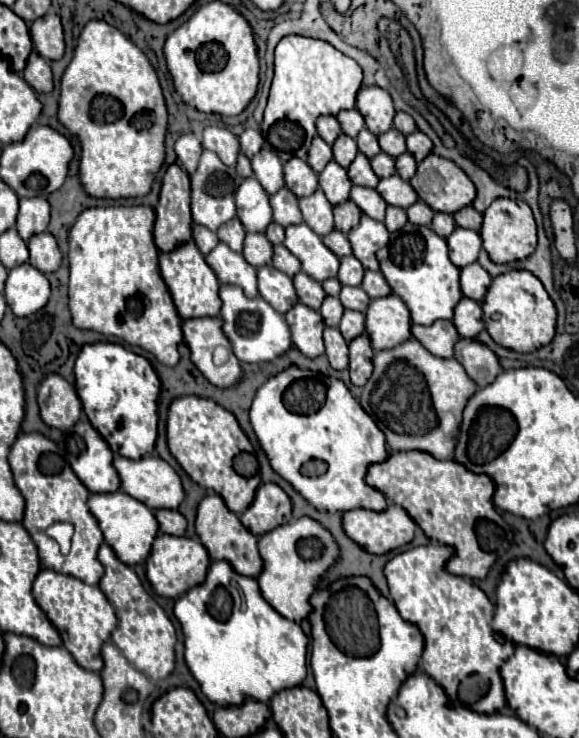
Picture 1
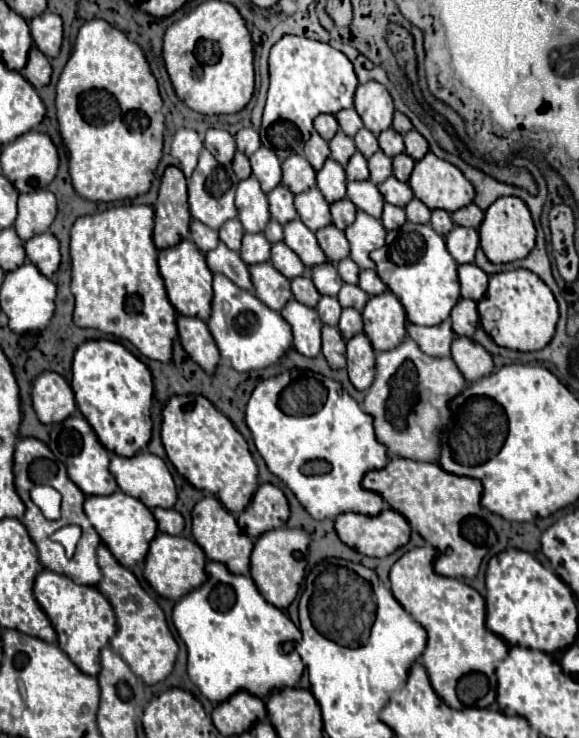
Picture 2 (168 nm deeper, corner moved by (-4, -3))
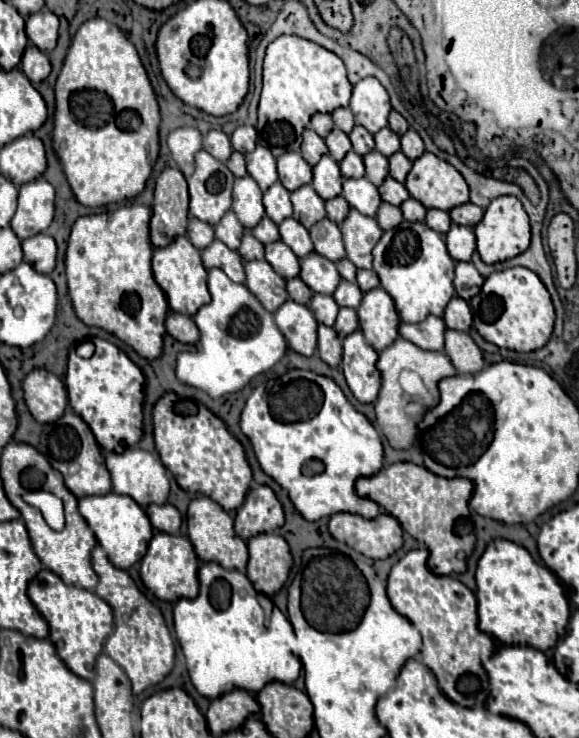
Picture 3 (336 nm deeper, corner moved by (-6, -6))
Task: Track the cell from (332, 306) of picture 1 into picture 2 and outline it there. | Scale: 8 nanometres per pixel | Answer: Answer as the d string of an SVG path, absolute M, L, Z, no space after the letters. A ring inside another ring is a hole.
M322 295L320 301L318 301L318 305L316 305L316 311L318 311L322 323L336 327L338 319L340 319L340 313L342 313L342 307L340 307L340 303L338 303L336 297Z

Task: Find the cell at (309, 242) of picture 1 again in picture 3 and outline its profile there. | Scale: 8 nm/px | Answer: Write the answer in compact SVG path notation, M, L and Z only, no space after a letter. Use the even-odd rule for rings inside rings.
M286 218L280 226L280 240L292 248L298 258L304 258L314 252L314 244L310 240L310 232L294 218Z

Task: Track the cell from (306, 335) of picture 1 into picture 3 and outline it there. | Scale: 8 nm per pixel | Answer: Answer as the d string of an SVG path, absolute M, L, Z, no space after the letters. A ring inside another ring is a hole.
M286 300L274 314L274 320L294 352L302 356L314 354L318 342L318 320L308 306Z

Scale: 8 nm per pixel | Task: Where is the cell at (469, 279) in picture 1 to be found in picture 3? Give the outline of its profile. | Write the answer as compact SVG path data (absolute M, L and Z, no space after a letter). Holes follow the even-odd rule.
M462 262L462 264L456 264L456 278L454 278L454 288L456 288L456 294L464 300L470 300L474 298L480 288L484 284L484 278L480 276L480 272L472 266L472 262Z

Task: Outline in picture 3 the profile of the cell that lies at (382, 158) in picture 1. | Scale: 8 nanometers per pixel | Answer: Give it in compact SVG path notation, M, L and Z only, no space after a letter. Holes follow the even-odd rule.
M372 150L364 156L364 166L366 166L366 178L374 186L380 186L384 182L384 178L388 176L388 158L376 150Z

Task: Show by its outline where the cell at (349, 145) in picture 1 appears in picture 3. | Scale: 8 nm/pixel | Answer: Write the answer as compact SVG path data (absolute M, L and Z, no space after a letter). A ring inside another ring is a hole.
M334 128L334 130L328 134L326 146L328 146L328 154L330 154L336 162L342 162L344 156L352 150L352 144L350 144L348 134L344 134L344 132L338 130L338 128Z

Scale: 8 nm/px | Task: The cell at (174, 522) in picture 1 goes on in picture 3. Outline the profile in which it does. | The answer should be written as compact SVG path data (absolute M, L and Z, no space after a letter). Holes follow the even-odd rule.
M152 504L148 510L146 510L154 530L158 532L166 532L166 534L178 534L180 532L180 526L182 526L182 518L180 518L180 512L172 506L172 504Z

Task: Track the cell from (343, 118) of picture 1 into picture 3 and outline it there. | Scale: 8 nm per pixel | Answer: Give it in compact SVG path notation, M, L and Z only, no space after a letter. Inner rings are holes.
M338 108L338 110L334 110L332 112L332 120L334 120L334 126L340 128L342 132L346 132L346 134L350 134L352 128L356 126L354 114L352 114L350 108Z

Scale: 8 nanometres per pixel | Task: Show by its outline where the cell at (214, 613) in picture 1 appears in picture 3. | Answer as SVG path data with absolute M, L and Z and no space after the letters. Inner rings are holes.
M204 562L198 578L200 594L196 598L182 598L174 608L174 632L186 656L194 688L214 700L238 688L260 692L268 682L292 686L300 676L302 664L288 646L296 642L288 618L276 606L266 612L248 576L238 570Z

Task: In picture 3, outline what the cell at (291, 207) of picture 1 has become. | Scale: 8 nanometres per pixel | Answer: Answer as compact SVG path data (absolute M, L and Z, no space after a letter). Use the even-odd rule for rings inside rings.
M276 182L264 192L264 208L266 208L266 216L270 216L270 220L274 220L276 224L290 218L292 216L290 192L280 182Z

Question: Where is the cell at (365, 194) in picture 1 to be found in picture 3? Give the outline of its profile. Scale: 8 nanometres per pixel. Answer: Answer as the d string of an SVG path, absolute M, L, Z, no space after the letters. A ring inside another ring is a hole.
M366 178L344 180L342 196L348 200L348 204L352 208L356 208L358 212L372 216L372 218L376 216L380 204L382 204L378 188L374 184L370 184L370 180L366 180Z

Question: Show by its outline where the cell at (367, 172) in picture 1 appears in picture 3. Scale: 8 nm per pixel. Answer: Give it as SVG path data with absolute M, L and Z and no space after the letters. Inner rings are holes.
M354 150L346 154L346 158L340 162L340 170L344 178L362 178L364 176L364 160Z

